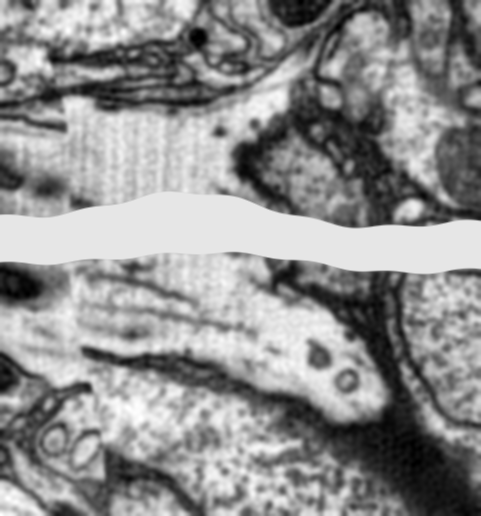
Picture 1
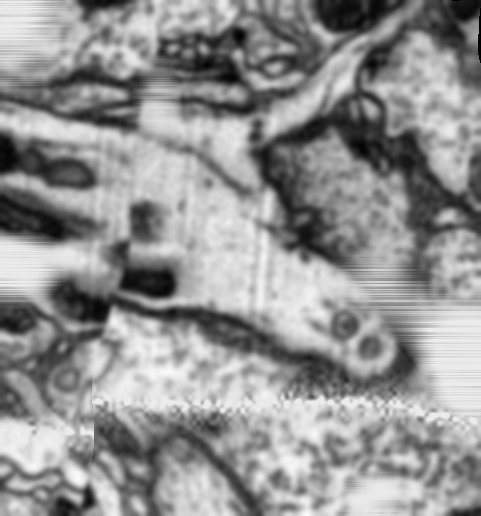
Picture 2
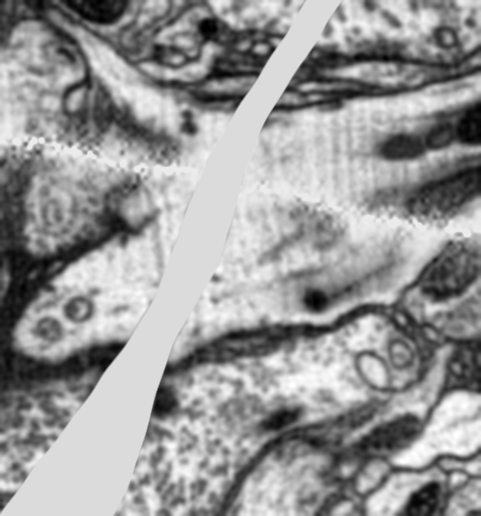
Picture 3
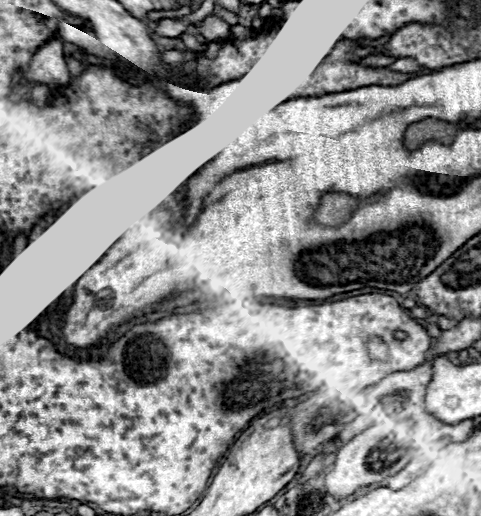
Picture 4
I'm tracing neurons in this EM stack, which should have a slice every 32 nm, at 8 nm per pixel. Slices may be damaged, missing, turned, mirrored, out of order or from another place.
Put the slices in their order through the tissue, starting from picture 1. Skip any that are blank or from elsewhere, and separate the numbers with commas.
1, 3, 2, 4

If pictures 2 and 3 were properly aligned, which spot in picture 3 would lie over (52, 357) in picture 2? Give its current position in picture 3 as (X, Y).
(411, 330)

